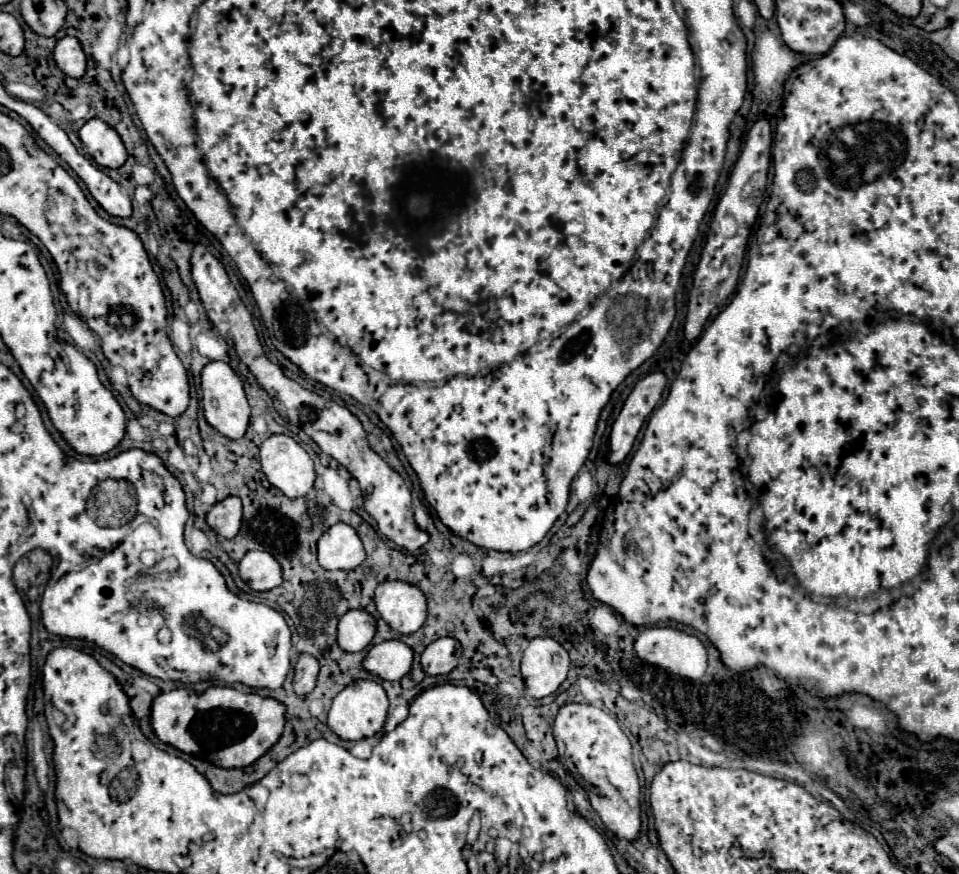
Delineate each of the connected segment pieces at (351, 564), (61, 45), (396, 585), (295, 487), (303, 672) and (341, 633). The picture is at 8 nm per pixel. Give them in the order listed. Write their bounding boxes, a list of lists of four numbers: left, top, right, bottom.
[[318,522,366,570],[54,36,86,78],[376,580,426,634],[260,434,314,498],[294,654,320,696],[338,608,376,652]]

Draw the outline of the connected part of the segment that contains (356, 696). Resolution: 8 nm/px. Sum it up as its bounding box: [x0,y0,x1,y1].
[328,680,388,740]

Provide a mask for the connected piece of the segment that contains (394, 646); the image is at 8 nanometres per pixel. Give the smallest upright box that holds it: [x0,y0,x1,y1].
[364,640,414,680]

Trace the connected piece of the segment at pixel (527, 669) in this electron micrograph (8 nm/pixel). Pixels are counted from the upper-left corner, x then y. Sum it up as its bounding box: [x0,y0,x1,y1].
[522,638,570,698]

